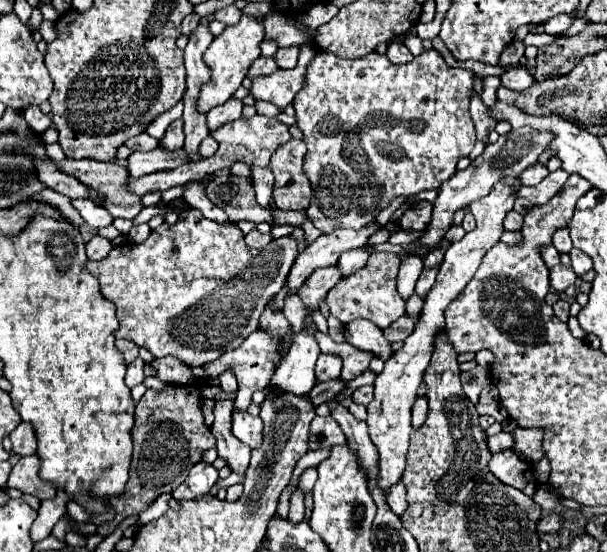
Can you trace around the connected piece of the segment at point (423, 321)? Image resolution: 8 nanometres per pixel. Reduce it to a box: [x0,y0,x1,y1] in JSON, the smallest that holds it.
[367,182,517,494]

